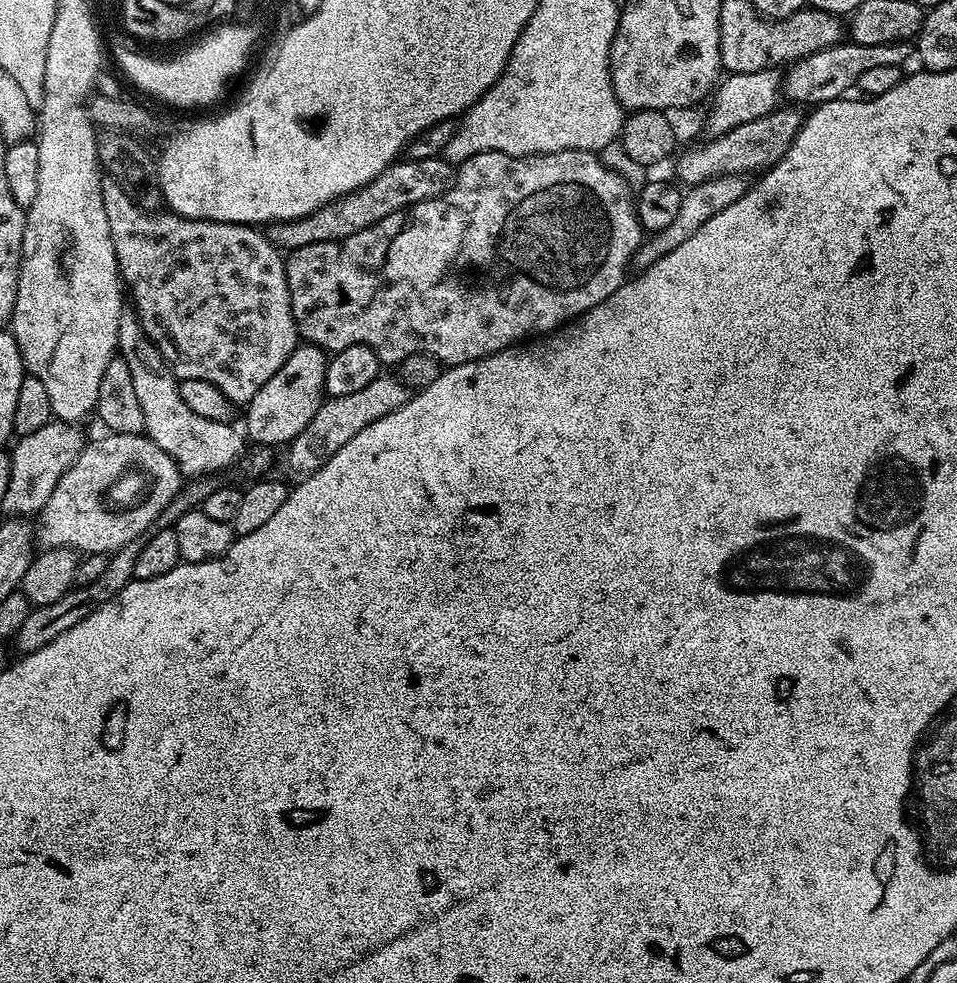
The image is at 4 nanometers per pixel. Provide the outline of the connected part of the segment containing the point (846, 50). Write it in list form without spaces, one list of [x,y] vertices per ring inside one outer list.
[[[851,42],[835,44],[833,48],[818,50],[806,58],[796,60],[783,73],[782,96],[785,101],[796,106],[815,106],[831,100],[839,100],[851,88],[855,89],[860,82],[860,76],[865,70],[874,66],[900,66],[907,58],[910,48],[907,43],[883,44],[882,46],[862,46]]]

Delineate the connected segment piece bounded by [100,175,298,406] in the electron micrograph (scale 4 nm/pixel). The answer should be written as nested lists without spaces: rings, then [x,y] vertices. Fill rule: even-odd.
[[[105,175],[100,185],[120,278],[150,342],[154,342],[177,380],[198,378],[210,382],[218,386],[233,405],[247,405],[254,394],[282,370],[282,362],[298,347],[281,249],[259,227],[251,224],[191,220],[175,214],[156,216],[160,214],[141,207],[113,176]]]

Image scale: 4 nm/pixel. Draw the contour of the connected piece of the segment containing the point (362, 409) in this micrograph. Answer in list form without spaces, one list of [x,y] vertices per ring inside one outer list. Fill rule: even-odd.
[[[381,374],[370,382],[370,386],[365,386],[362,390],[354,394],[345,394],[342,398],[328,396],[324,403],[320,405],[318,414],[310,418],[306,430],[292,439],[291,444],[287,445],[288,464],[299,474],[317,472],[358,430],[366,430],[370,422],[378,422],[378,418],[386,418],[394,410],[398,410],[410,399],[410,390],[395,375],[387,376]]]

